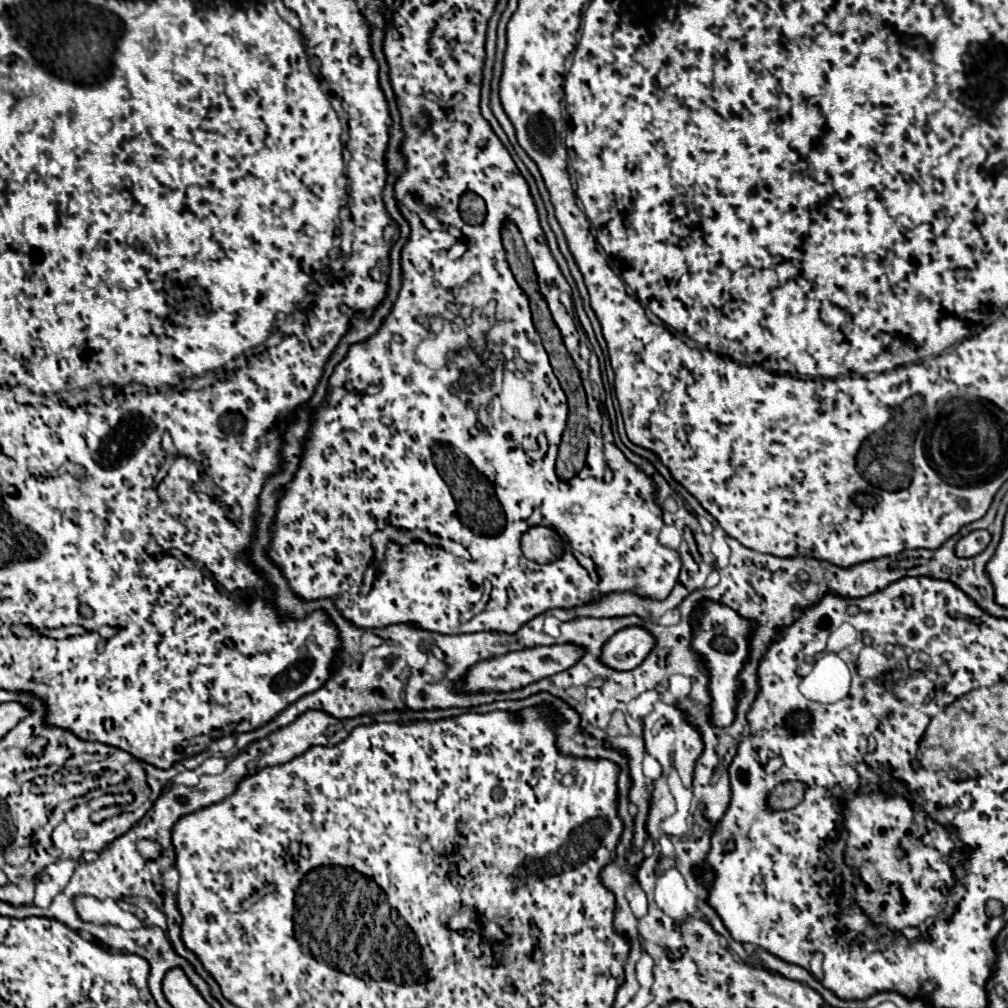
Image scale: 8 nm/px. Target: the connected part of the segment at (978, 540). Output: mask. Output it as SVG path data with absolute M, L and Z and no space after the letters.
M974 530L968 536L960 538L960 542L956 544L956 556L972 558L972 556L980 554L988 542L990 542L990 534L986 530Z

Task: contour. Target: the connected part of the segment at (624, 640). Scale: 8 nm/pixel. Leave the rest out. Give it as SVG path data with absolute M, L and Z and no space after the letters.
M622 628L604 644L602 662L614 670L632 670L652 652L654 644L656 638L646 628Z

